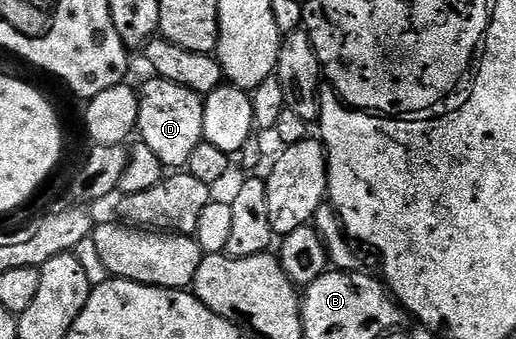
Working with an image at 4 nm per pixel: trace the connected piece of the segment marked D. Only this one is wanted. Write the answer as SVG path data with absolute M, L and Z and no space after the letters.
M152 76L151 81L147 81L143 85L143 89L138 90L139 94L139 123L137 126L137 137L142 144L149 147L149 151L153 151L153 155L157 155L157 159L161 159L161 163L171 171L182 170L189 163L189 155L193 155L193 151L197 151L197 147L203 140L203 102L204 98L200 94L189 91L189 87L181 87L181 83L169 83L169 79L164 77Z

